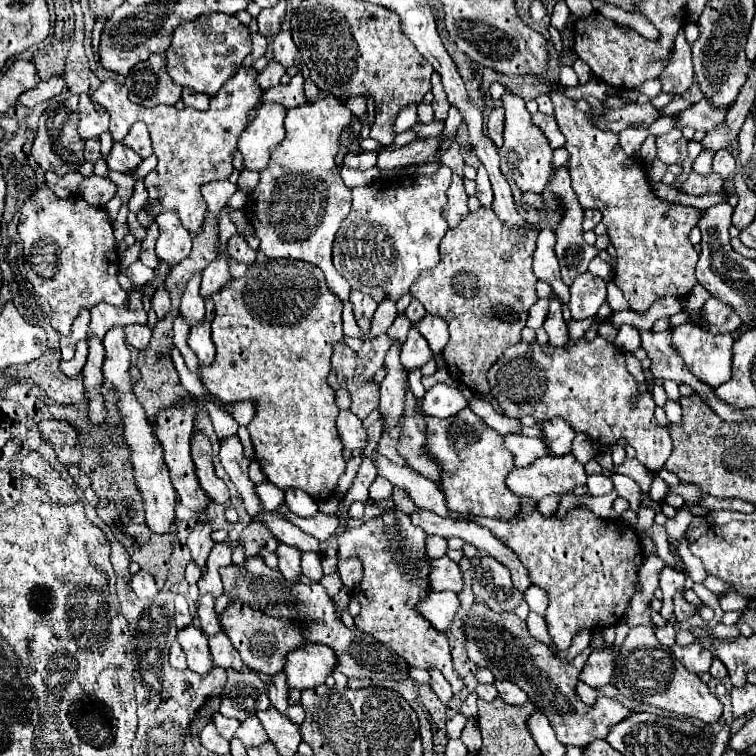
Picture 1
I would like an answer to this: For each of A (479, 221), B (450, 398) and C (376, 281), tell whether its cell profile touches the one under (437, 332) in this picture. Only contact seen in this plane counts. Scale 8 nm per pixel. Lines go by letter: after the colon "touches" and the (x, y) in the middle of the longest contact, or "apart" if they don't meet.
A: touches (447, 328)
B: apart
C: apart

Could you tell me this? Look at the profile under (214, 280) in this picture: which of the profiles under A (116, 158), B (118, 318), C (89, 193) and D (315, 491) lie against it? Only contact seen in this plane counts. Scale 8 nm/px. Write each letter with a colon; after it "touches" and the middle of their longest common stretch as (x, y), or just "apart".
A: apart
B: apart
C: apart
D: touches (221, 288)

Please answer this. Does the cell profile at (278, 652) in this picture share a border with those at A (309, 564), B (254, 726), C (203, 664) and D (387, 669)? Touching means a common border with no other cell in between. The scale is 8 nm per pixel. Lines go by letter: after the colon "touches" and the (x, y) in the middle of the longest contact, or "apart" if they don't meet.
A: apart
B: apart
C: apart
D: touches (275, 616)

